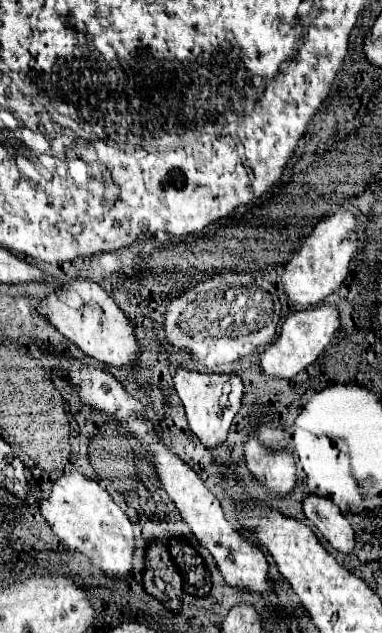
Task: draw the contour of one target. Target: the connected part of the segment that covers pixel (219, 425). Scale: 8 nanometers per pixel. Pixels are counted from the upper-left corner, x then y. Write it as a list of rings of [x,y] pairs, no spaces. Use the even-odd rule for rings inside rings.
[[[178,366],[174,374],[174,386],[186,408],[190,430],[200,438],[200,442],[208,450],[220,446],[230,430],[232,418],[242,408],[242,396],[246,388],[246,382],[242,380],[242,376],[240,374],[204,374],[204,372]]]

